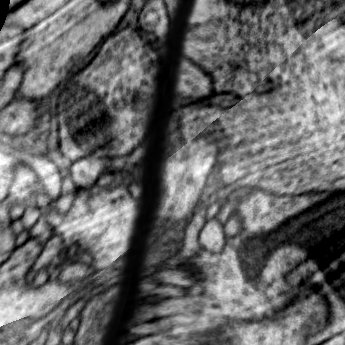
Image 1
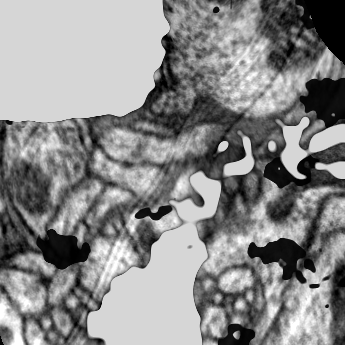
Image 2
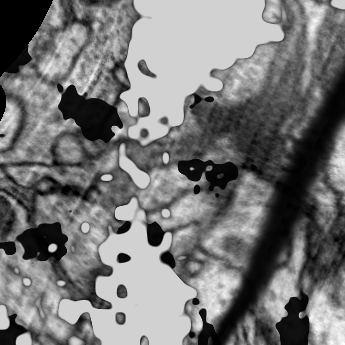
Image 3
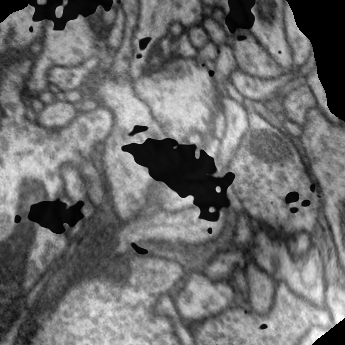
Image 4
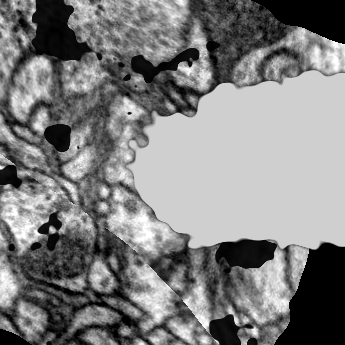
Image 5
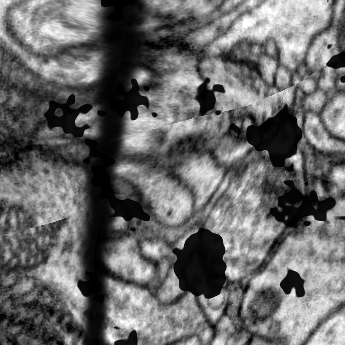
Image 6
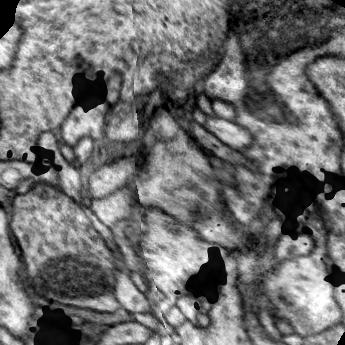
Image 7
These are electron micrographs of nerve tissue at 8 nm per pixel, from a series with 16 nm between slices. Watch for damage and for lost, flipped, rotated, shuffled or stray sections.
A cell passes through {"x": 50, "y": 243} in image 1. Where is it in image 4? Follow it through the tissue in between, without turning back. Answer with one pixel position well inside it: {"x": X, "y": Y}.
{"x": 186, "y": 49}

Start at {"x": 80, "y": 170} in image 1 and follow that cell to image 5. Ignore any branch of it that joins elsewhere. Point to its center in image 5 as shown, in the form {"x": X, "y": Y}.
{"x": 101, "y": 280}

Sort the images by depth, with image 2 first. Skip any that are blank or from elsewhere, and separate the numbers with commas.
2, 3, 4, 6, 7, 5, 1

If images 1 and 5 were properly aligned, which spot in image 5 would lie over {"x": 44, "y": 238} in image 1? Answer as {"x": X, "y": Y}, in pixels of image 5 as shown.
{"x": 167, "y": 336}

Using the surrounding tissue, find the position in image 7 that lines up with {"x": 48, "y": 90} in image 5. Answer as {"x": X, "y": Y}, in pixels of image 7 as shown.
{"x": 98, "y": 127}

